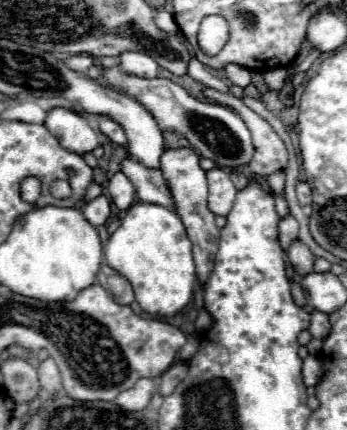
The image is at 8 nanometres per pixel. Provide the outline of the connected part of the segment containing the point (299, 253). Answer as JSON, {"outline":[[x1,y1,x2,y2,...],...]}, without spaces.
{"outline":[[294,241,288,249,288,259,290,259,290,263,298,275,308,275,312,271,314,255,310,253,310,249,304,243]]}

